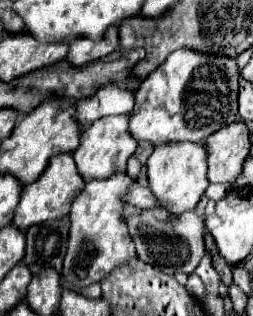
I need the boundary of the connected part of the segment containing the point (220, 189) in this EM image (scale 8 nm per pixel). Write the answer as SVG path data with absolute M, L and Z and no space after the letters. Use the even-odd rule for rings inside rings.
M209 184L209 188L205 190L205 196L209 200L215 200L215 202L219 202L225 194L227 194L227 186L225 184Z

